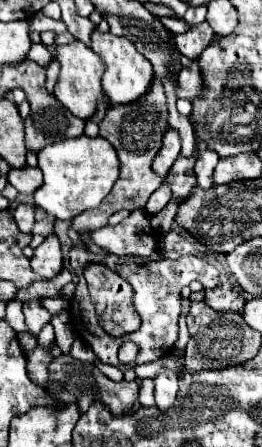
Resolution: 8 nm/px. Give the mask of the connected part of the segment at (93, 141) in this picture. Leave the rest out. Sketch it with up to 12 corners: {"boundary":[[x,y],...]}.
{"boundary":[[79,135],[43,147],[35,203],[61,221],[99,207],[117,151]]}

